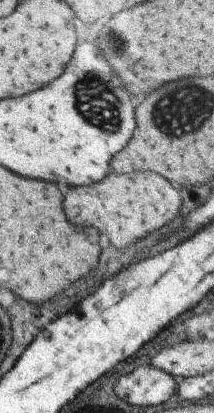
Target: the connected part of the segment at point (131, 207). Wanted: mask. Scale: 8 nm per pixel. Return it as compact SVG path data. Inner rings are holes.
M112 174L98 184L68 190L64 198L64 212L74 224L94 226L100 234L106 234L112 240L112 246L124 248L124 244L134 244L136 240L172 222L180 212L180 196L172 184L158 174Z

